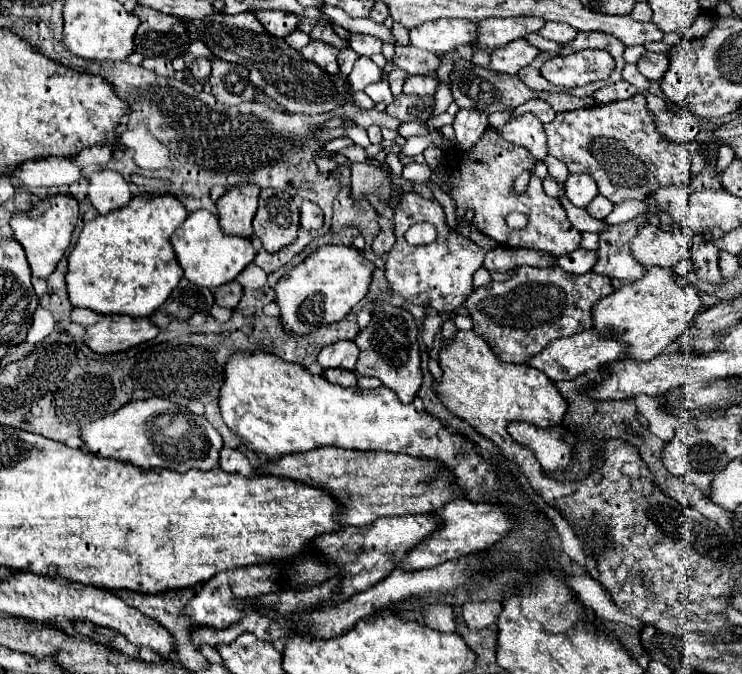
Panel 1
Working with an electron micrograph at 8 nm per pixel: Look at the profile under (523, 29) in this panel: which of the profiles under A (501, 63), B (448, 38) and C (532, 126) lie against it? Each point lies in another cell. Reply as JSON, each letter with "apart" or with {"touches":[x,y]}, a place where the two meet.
{"A":{"touches":[508,43]},"B":{"touches":[475,35]},"C":"apart"}

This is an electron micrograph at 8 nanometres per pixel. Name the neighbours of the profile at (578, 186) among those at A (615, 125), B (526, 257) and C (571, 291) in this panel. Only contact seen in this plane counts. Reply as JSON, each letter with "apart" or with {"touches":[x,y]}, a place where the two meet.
{"A":{"touches":[588,175]},"B":"apart","C":"apart"}

